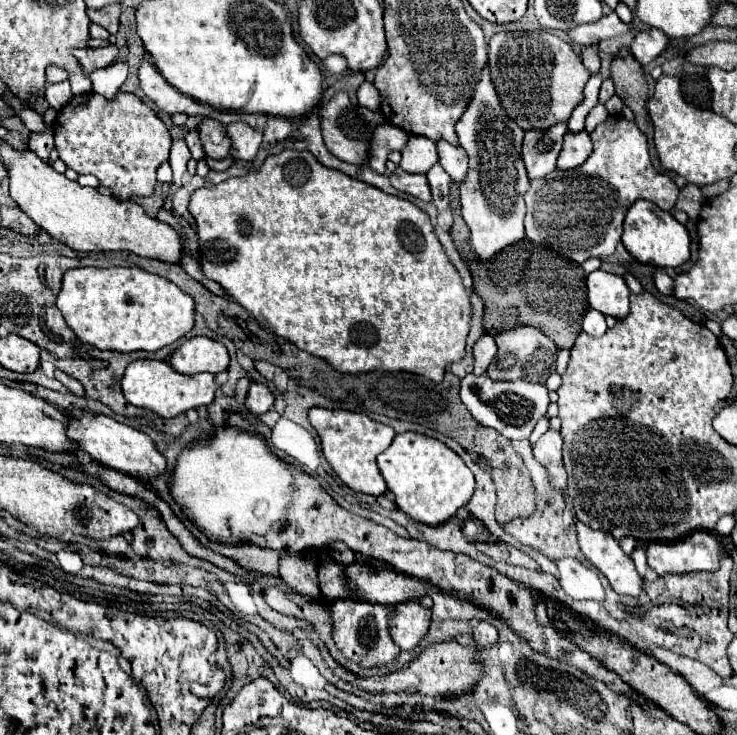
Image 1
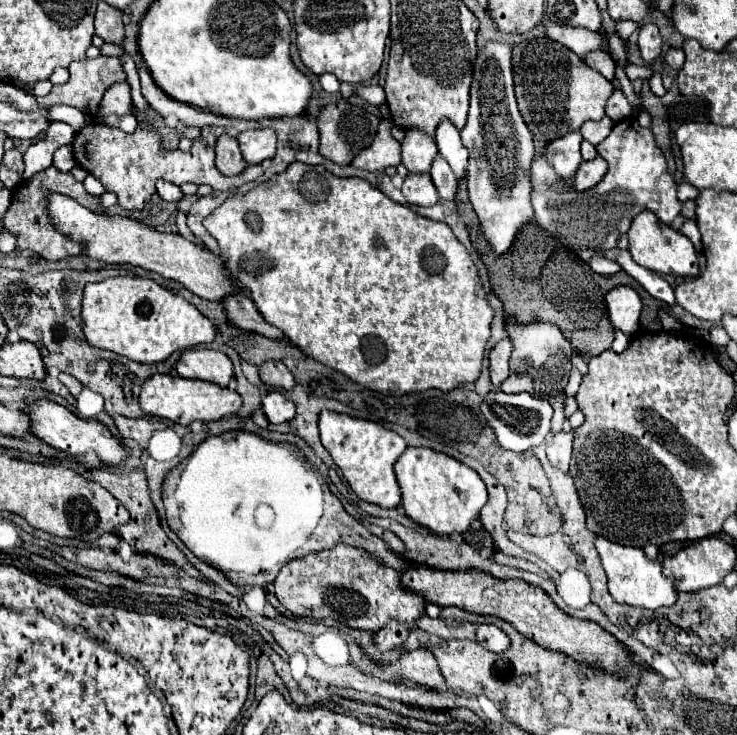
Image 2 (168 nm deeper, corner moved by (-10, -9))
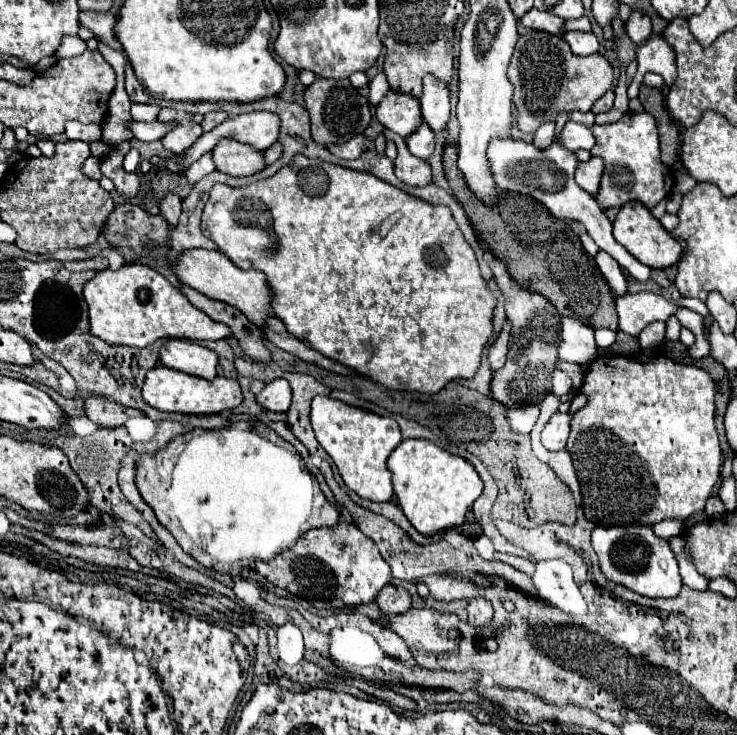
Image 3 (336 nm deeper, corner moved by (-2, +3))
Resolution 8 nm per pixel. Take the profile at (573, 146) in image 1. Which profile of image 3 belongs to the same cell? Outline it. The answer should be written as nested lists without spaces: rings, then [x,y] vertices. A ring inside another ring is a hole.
[[[592,156],[588,162],[580,162],[578,164],[578,168],[576,168],[576,182],[586,192],[596,194],[602,170],[604,170],[604,160],[598,158],[598,156]]]

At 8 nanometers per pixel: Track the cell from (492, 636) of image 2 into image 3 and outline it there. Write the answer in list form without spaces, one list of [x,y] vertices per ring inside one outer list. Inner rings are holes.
[[[476,598],[476,600],[470,600],[468,602],[468,622],[470,626],[474,628],[484,628],[486,624],[490,624],[492,616],[494,616],[494,610],[492,610],[492,604],[484,598]]]

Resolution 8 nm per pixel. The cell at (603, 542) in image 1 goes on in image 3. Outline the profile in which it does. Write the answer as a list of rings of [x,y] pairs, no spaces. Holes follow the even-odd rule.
[[[618,526],[618,528],[594,528],[592,548],[598,554],[602,574],[626,586],[632,592],[650,598],[674,598],[682,588],[682,578],[678,572],[678,562],[668,542],[656,538],[650,526]]]

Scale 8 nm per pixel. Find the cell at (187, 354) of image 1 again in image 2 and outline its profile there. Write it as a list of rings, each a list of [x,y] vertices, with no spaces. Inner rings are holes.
[[[184,350],[176,362],[176,372],[182,378],[206,380],[222,388],[226,388],[234,376],[230,358],[218,350]]]

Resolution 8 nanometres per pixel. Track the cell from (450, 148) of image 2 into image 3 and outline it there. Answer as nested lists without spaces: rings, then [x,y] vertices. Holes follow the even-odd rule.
[[[434,76],[424,78],[424,92],[420,98],[422,118],[436,132],[442,134],[450,120],[450,94],[446,86]]]

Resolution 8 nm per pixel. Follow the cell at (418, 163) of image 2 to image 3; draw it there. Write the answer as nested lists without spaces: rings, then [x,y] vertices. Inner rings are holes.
[[[390,90],[378,104],[376,116],[388,130],[396,132],[402,140],[408,140],[418,130],[418,124],[422,124],[420,102],[414,96],[404,96],[394,90]]]

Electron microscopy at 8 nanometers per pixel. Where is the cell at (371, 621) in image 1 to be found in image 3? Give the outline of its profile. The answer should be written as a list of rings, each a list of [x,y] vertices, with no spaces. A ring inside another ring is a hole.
[[[388,584],[376,598],[376,604],[382,614],[402,614],[410,610],[410,594],[402,588]]]

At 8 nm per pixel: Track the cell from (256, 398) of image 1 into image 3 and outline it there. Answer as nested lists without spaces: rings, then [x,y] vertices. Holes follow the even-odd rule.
[[[276,378],[276,380],[268,382],[260,394],[256,394],[256,400],[264,410],[286,412],[290,408],[290,400],[292,400],[290,384],[284,378]]]

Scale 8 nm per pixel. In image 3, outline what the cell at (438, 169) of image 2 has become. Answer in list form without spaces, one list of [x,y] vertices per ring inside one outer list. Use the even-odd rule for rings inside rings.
[[[422,122],[422,126],[418,128],[418,132],[414,132],[406,140],[406,146],[408,146],[408,150],[414,156],[418,156],[418,158],[422,158],[422,160],[428,162],[432,158],[432,154],[434,154],[434,132]]]

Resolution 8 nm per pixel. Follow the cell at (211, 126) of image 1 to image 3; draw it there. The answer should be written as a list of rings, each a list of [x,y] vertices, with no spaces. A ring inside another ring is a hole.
[[[222,138],[214,146],[212,158],[214,158],[216,170],[230,176],[250,176],[266,166],[260,150],[254,150],[248,144],[226,140],[226,138]]]

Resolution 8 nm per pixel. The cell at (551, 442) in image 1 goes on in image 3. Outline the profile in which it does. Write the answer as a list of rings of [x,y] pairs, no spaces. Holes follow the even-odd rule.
[[[554,414],[542,430],[542,444],[548,450],[564,450],[570,434],[570,414]]]

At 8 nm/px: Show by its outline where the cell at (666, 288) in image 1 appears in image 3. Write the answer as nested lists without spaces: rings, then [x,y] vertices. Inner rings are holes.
[[[494,138],[490,142],[488,156],[490,156],[490,168],[498,188],[536,198],[556,218],[576,218],[588,230],[590,238],[600,246],[600,250],[608,252],[630,276],[634,276],[638,282],[650,280],[650,268],[642,264],[640,260],[636,260],[622,244],[616,242],[612,234],[612,224],[606,218],[606,214],[598,208],[594,198],[574,182],[574,170],[578,166],[574,152],[564,150],[558,144],[552,144],[546,150],[540,150],[534,144],[520,138]]]

